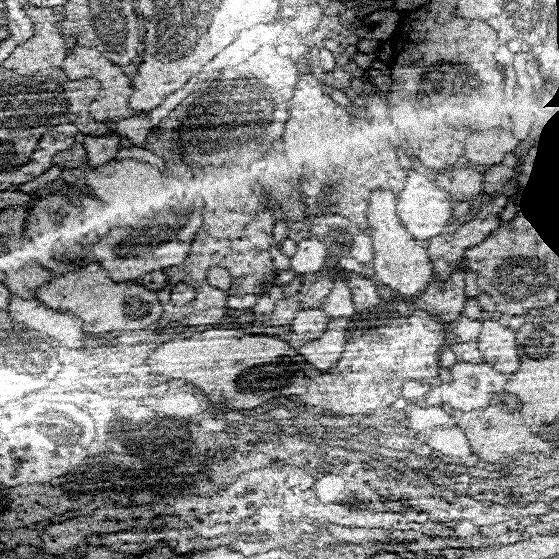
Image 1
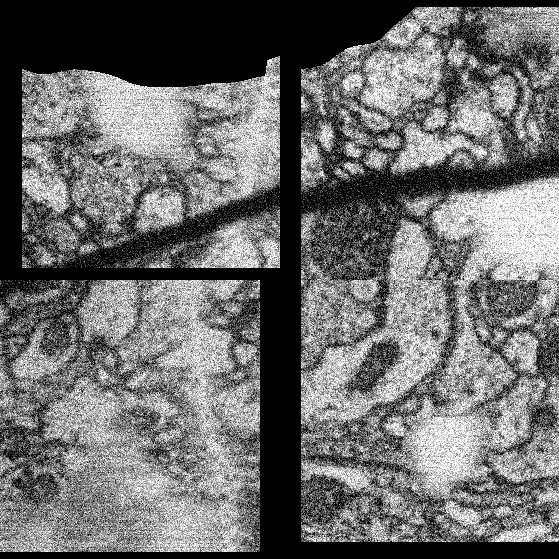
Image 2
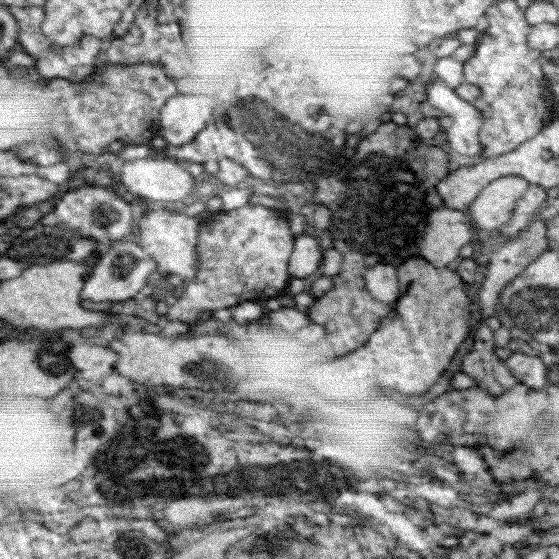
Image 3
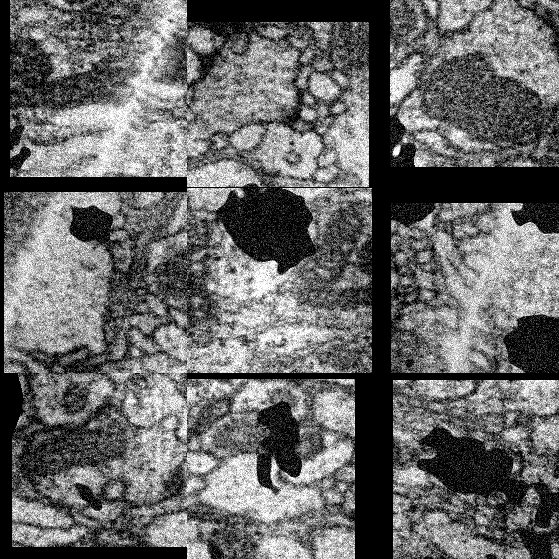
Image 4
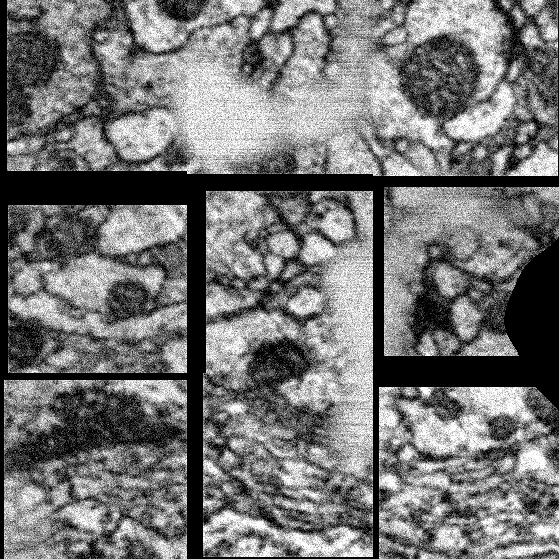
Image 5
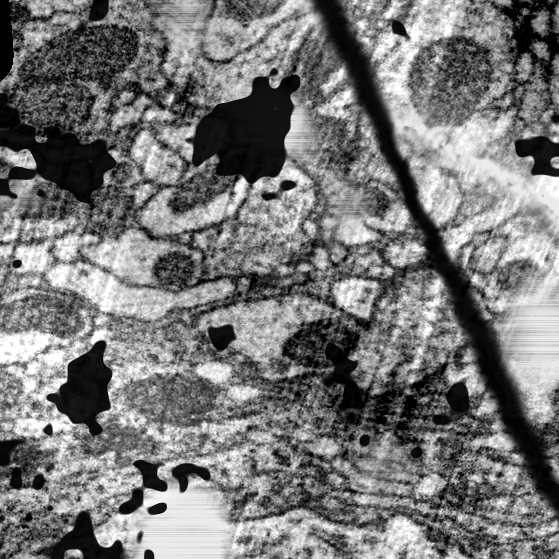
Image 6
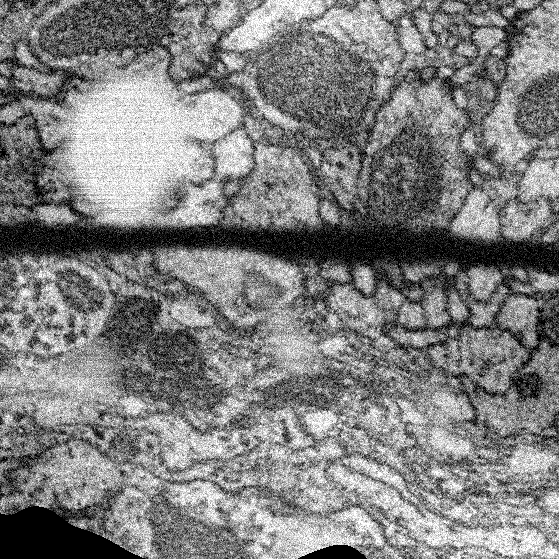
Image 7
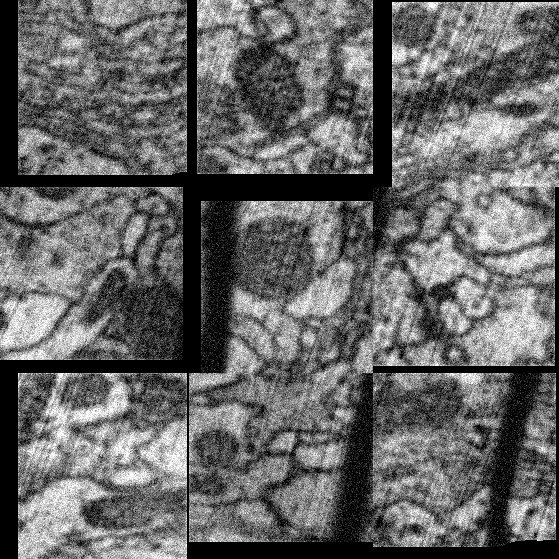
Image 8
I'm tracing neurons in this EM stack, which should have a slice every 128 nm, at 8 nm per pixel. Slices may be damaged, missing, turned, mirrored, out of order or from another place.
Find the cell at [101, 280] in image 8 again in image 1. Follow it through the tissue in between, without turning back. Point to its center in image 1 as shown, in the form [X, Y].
[164, 242]

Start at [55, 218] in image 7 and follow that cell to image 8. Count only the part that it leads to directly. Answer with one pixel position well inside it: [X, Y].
[122, 451]

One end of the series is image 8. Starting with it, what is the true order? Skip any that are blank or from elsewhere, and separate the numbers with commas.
8, 5, 6, 1, 7, 4, 3, 2

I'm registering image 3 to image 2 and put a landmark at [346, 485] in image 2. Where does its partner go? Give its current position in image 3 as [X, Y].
[348, 470]

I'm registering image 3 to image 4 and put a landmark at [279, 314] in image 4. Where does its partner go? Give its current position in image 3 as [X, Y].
[70, 499]

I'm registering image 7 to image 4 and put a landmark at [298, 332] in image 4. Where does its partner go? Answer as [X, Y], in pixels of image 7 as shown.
[84, 410]

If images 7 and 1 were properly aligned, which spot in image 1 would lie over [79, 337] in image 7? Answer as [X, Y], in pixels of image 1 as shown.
[75, 462]

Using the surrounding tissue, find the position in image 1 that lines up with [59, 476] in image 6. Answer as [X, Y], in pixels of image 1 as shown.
[36, 516]

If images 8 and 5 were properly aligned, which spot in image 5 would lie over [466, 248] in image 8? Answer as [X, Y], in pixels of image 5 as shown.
[457, 266]

